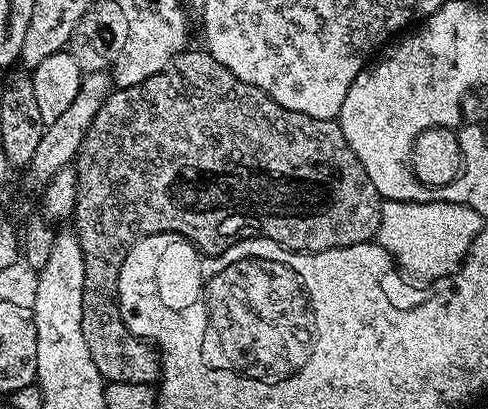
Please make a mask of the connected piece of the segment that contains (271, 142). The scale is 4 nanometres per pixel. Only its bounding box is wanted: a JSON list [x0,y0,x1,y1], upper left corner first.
[71,50,383,385]

